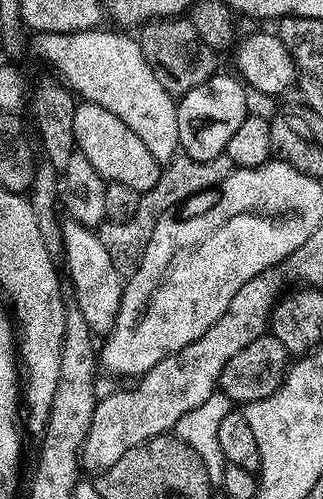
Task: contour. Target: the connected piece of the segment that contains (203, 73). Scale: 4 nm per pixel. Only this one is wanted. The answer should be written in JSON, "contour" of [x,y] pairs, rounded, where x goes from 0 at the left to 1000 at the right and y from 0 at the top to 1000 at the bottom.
{"contour":[[[585,36],[471,40],[461,48],[437,50],[421,78],[495,172],[508,172],[508,180],[520,180],[542,196],[560,196],[582,180],[619,172],[647,152],[666,150],[669,106],[619,84],[619,68],[607,68]]]}

